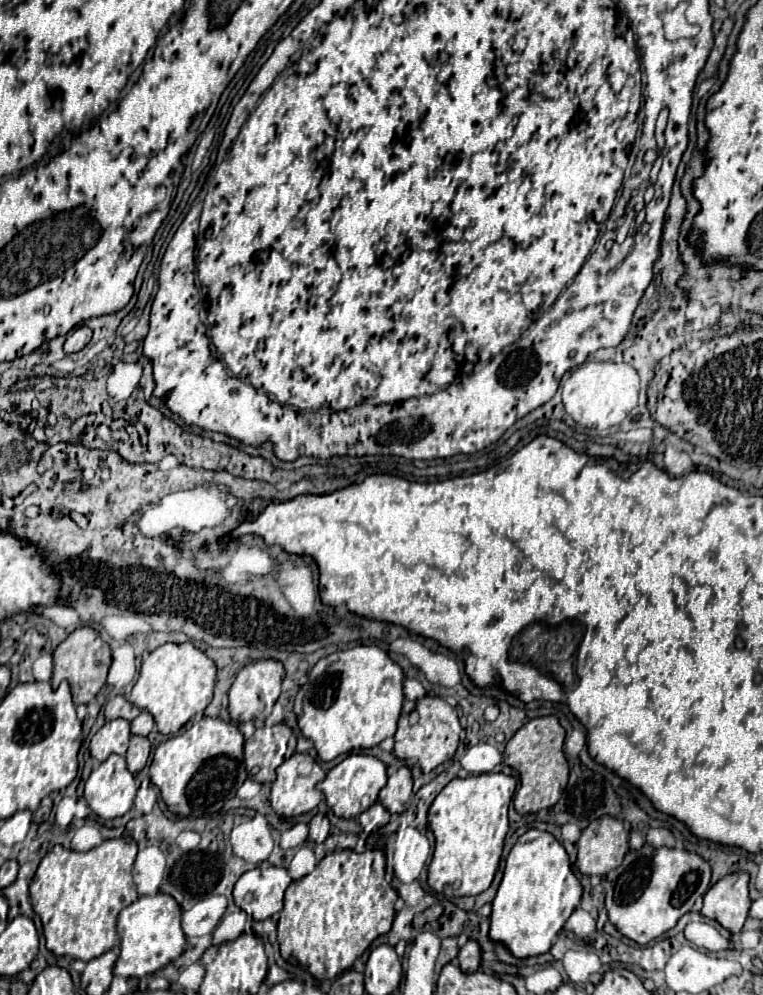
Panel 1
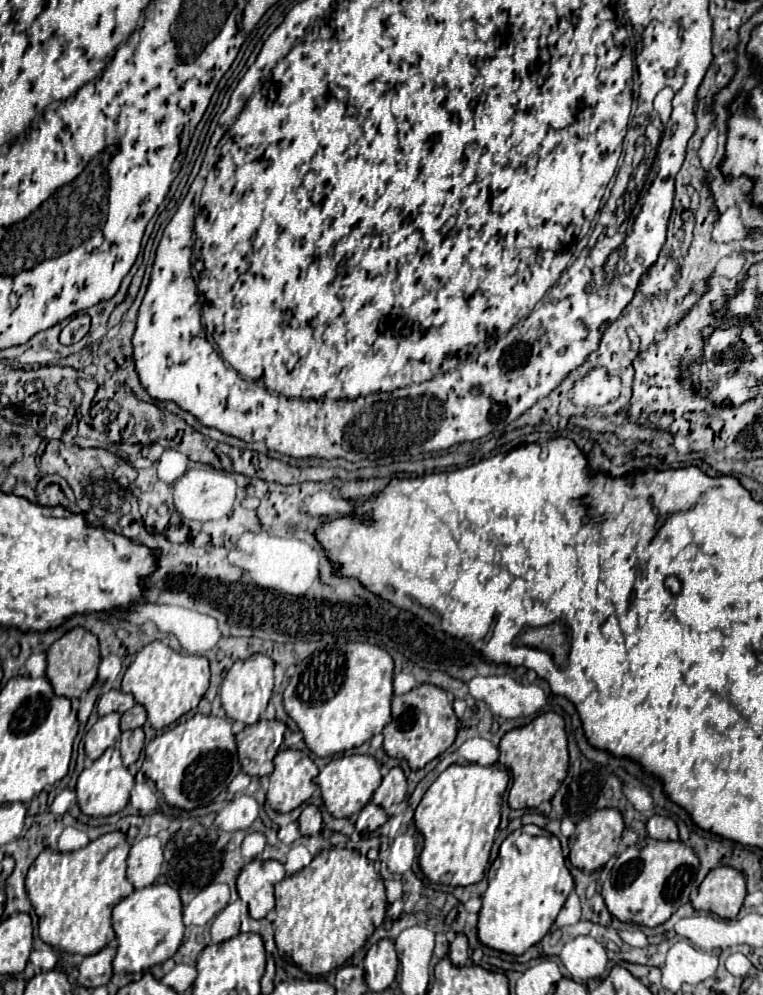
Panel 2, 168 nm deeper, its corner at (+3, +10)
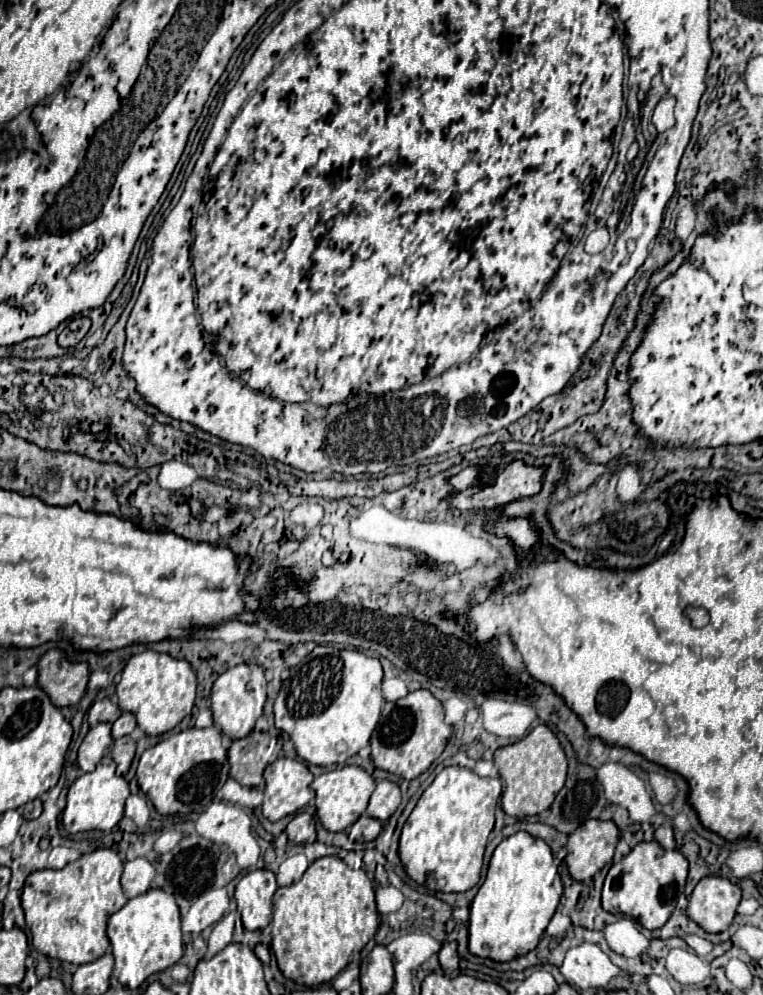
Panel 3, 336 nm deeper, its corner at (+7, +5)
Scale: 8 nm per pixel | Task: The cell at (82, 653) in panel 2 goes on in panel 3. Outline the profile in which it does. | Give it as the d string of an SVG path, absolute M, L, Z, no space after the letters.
M50 649L38 661L38 687L48 693L56 707L76 705L84 693L86 679L88 679L88 665L86 663L70 663L60 649Z

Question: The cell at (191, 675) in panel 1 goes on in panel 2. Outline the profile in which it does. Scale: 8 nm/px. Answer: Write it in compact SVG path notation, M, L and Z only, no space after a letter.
M156 640L136 654L136 660L122 678L122 690L132 694L134 700L146 708L148 722L160 730L174 724L180 716L198 706L200 698L208 690L208 680L210 664L206 656L184 656L174 652L168 644Z

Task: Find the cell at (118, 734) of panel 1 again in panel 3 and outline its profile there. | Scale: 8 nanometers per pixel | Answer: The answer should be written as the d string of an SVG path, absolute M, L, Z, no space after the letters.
M98 723L88 731L80 745L80 757L76 759L78 767L82 771L94 771L98 761L110 751L112 747L112 735L110 735L110 723Z

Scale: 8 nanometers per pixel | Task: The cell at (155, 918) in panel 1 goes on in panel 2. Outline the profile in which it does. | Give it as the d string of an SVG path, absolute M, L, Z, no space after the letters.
M152 884L134 890L128 898L114 906L112 926L118 938L118 952L112 962L114 970L134 974L172 958L184 936L182 902L178 890L170 888L168 884Z

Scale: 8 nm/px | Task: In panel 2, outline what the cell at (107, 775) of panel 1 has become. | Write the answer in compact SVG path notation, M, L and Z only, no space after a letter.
M108 748L90 768L86 768L78 776L76 784L76 794L78 794L78 804L80 810L88 816L110 816L120 812L130 798L130 792L134 788L134 776L128 772L128 768L122 764L118 748Z

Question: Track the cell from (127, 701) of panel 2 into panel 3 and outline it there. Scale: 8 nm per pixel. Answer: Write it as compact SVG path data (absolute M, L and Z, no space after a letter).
M102 699L102 701L96 701L92 703L92 707L88 709L88 723L90 727L106 721L106 723L114 723L118 717L120 717L120 709L116 703L112 703L110 699Z

